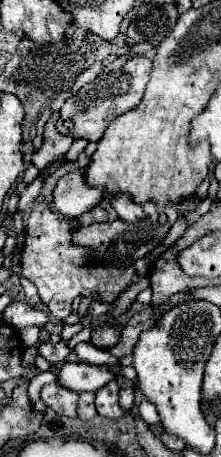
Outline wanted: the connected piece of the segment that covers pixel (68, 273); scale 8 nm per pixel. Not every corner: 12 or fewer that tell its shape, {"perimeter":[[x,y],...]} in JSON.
{"perimeter":[[33,203],[21,251],[53,319],[77,297],[113,303],[133,267],[93,265],[71,223]]}

